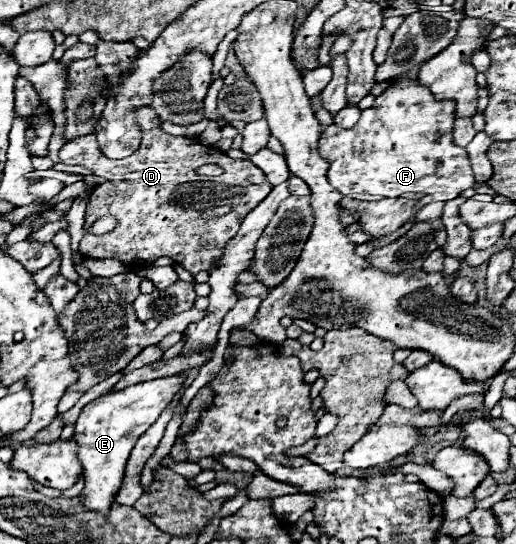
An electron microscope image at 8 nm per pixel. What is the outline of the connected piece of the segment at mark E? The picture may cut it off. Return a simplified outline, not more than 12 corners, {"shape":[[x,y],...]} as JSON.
{"shape":[[182,374],[86,404],[74,440],[82,502],[104,516],[136,440]]}

